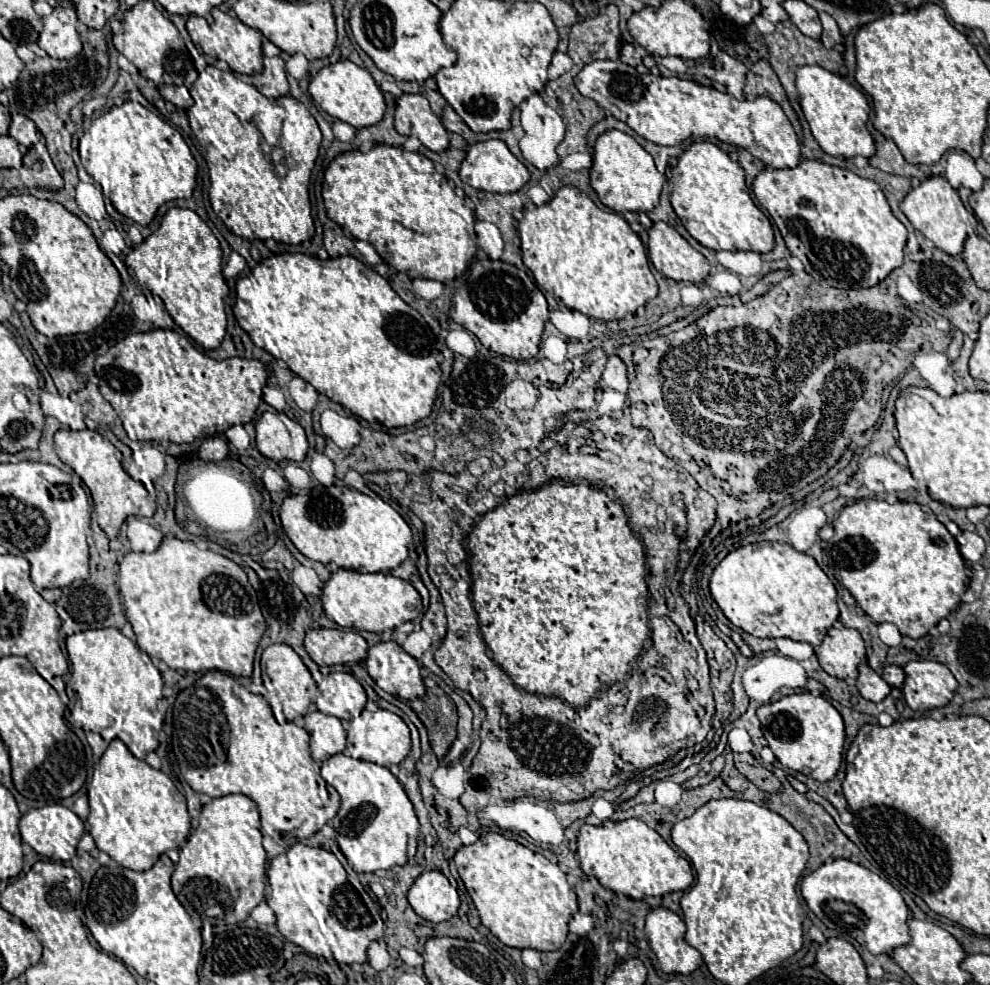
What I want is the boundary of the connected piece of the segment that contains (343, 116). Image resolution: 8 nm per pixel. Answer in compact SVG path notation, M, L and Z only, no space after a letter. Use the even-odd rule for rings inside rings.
M341 60L321 68L317 76L313 76L309 82L309 94L329 116L339 118L355 128L367 128L377 124L385 112L383 92L379 90L371 74L349 60Z

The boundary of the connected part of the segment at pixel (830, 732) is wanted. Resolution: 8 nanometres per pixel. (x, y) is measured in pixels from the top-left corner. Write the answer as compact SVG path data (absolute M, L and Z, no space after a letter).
M811 692L791 694L777 702L763 704L757 710L757 716L761 720L767 744L783 766L811 776L819 782L835 778L837 770L841 768L845 726L841 714L831 706L831 702L827 702L823 696L813 696Z

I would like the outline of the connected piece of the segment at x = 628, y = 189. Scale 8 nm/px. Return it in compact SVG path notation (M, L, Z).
M609 130L597 138L593 148L591 186L607 208L615 212L649 212L659 204L663 182L665 176L655 168L651 154L645 152L631 136L619 130Z

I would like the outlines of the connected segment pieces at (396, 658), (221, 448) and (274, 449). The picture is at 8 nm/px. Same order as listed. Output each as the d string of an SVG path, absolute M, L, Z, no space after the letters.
M379 642L367 652L367 672L379 688L405 700L425 694L419 664L397 642Z
M217 436L215 438L205 438L203 444L199 446L199 458L205 460L205 462L209 462L209 460L219 462L219 460L223 460L227 456L227 452L229 452L227 442L217 438Z
M263 412L255 424L257 448L271 460L305 460L307 438L301 424L283 412Z

